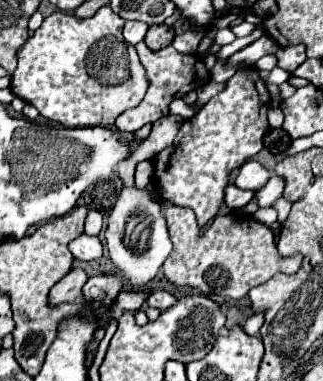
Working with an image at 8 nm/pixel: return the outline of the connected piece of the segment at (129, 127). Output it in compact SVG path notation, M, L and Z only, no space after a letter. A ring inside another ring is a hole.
M140 42L136 46L136 50L138 50L142 66L146 68L148 92L146 92L144 100L136 108L126 110L124 114L120 114L116 118L116 128L122 130L122 132L128 132L128 134L134 134L136 130L140 130L148 122L156 122L156 120L168 116L168 106L170 106L172 100L182 98L190 90L196 90L196 88L204 86L210 80L210 72L206 70L204 62L194 54L178 54L172 46L166 46L164 50L152 52L144 42Z

